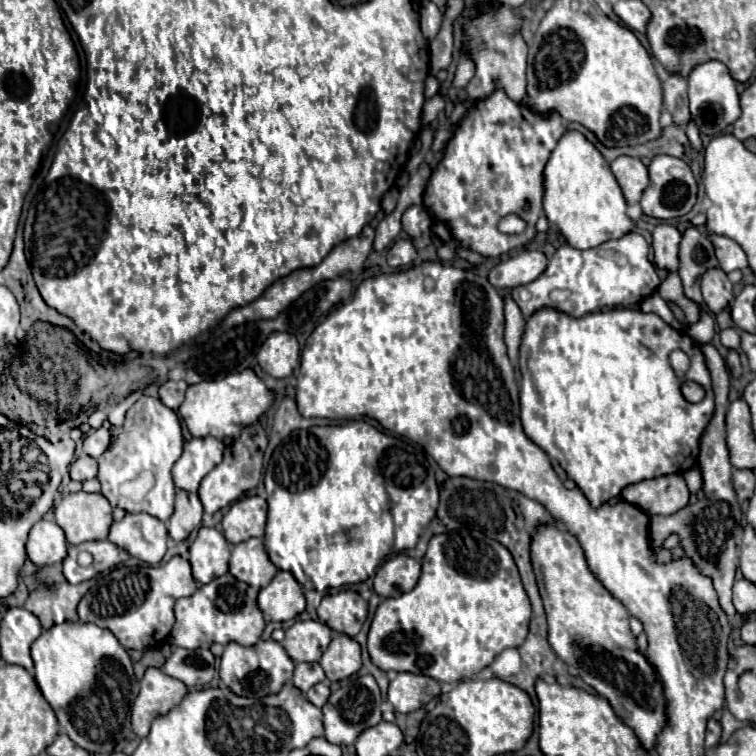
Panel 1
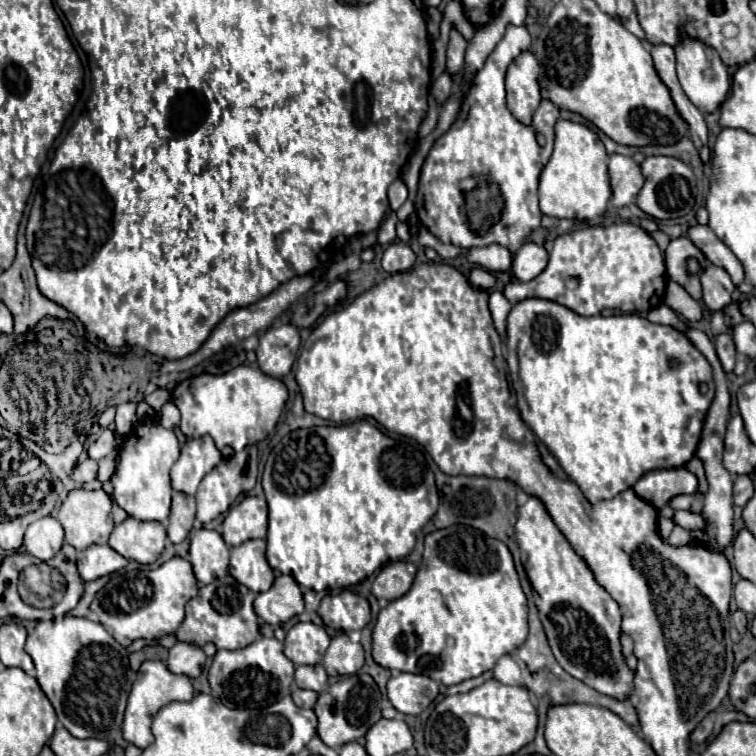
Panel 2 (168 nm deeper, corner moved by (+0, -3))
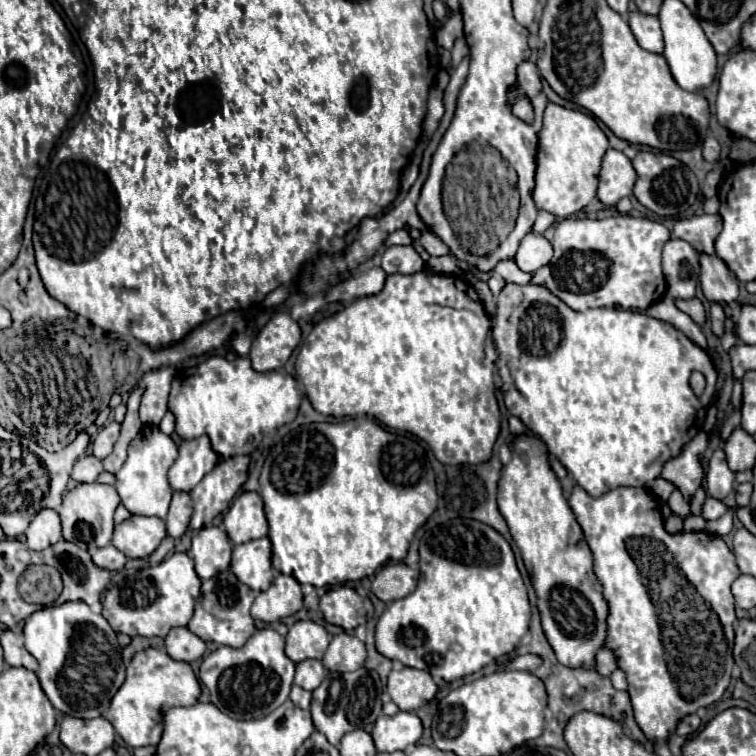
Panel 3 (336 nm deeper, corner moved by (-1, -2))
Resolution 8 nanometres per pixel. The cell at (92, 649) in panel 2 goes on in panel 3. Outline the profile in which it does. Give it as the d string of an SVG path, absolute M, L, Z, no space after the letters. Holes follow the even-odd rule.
M74 600L74 602L64 602L60 606L44 606L34 614L30 614L30 618L26 618L24 624L24 646L40 664L36 674L48 700L56 710L68 716L78 716L78 718L104 716L112 696L126 678L126 664L120 654L122 648L118 646L116 632L110 628L106 618L102 614L92 612L86 602Z

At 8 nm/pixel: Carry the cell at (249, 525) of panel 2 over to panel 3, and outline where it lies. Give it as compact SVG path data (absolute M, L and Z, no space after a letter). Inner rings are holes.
M242 492L224 516L224 528L234 544L268 536L262 498L256 492Z

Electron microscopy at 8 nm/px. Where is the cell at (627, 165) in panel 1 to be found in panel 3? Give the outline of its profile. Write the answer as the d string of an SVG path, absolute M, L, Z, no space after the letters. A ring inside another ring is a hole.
M608 148L598 172L596 198L604 206L614 206L622 196L630 196L636 182L636 170L632 162L618 150Z

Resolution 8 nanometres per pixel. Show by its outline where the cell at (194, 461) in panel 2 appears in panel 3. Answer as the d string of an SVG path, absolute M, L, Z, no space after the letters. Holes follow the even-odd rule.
M206 436L184 440L180 444L180 456L168 470L168 480L174 490L190 492L218 462L216 452Z

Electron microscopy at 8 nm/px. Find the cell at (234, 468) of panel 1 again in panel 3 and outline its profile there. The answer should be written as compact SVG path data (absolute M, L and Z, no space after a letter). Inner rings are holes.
M234 456L228 460L220 460L202 482L190 492L194 502L194 514L190 520L190 528L198 530L210 526L218 514L224 514L240 490L240 486L248 478L248 456Z

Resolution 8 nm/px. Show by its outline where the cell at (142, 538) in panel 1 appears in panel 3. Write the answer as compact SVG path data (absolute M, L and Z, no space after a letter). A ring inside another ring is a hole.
M130 516L114 528L112 544L128 558L152 554L166 538L166 522L154 516Z

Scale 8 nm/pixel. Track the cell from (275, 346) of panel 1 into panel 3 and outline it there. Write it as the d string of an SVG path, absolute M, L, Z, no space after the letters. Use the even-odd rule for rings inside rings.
M288 312L274 314L266 326L258 332L250 348L252 368L256 372L268 372L282 366L292 350L300 342L300 328Z

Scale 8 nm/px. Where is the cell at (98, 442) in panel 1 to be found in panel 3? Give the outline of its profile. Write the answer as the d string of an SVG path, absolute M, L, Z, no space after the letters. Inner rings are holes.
M110 422L110 424L106 424L100 432L98 432L98 436L96 436L96 440L94 440L94 456L96 458L106 458L110 452L112 452L112 446L114 446L114 442L118 440L118 436L120 436L120 424L118 422Z

